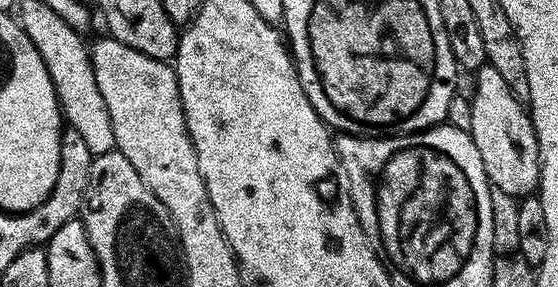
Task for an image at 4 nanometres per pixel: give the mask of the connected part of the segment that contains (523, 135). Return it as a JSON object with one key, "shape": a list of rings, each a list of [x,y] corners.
{"shape":[[[489,62],[477,67],[476,85],[472,88],[472,109],[468,112],[467,131],[470,133],[474,146],[478,146],[478,154],[482,158],[482,166],[488,175],[488,183],[493,188],[502,190],[517,198],[533,195],[540,186],[540,143],[536,137],[536,127],[532,124],[529,109],[520,105],[518,97],[512,93],[508,80]]]}

